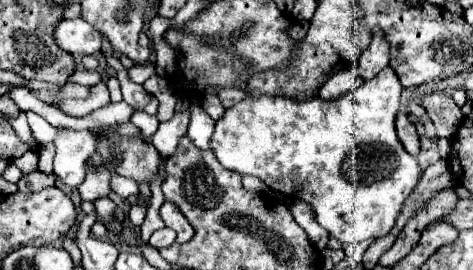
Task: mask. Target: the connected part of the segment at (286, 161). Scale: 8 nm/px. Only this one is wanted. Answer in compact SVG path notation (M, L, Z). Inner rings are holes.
M386 66L374 78L364 80L356 90L336 100L316 98L296 102L282 96L262 96L256 100L246 96L216 122L212 152L224 168L242 176L256 176L272 190L308 202L318 224L344 244L358 244L372 236L384 236L392 230L404 200L410 196L420 176L416 158L402 148L394 130L400 94L402 86L398 76Z

